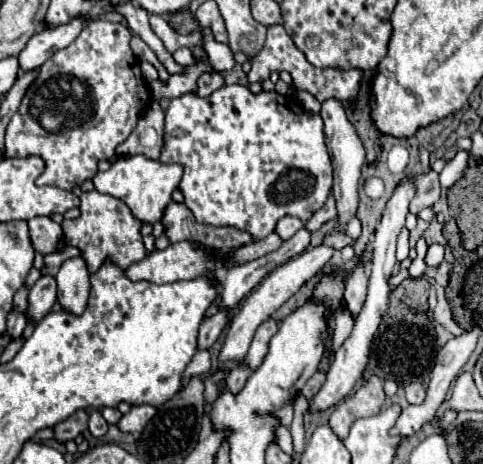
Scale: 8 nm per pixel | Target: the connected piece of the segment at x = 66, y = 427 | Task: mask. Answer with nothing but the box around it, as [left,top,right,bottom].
[52,409,88,443]

